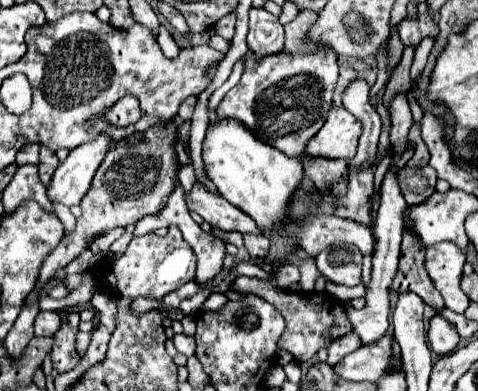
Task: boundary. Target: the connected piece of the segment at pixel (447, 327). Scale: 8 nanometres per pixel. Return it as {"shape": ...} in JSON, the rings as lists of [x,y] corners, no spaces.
{"shape":[[[435,314],[429,320],[427,336],[429,336],[431,350],[437,352],[437,354],[451,354],[457,348],[457,344],[459,344],[459,336],[455,332],[455,326],[451,322],[447,322],[439,314]]]}

